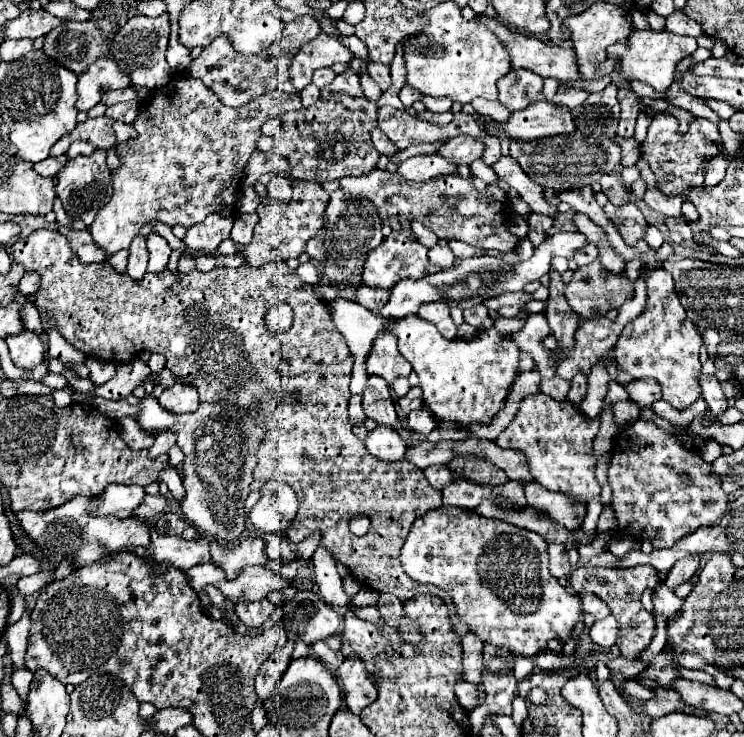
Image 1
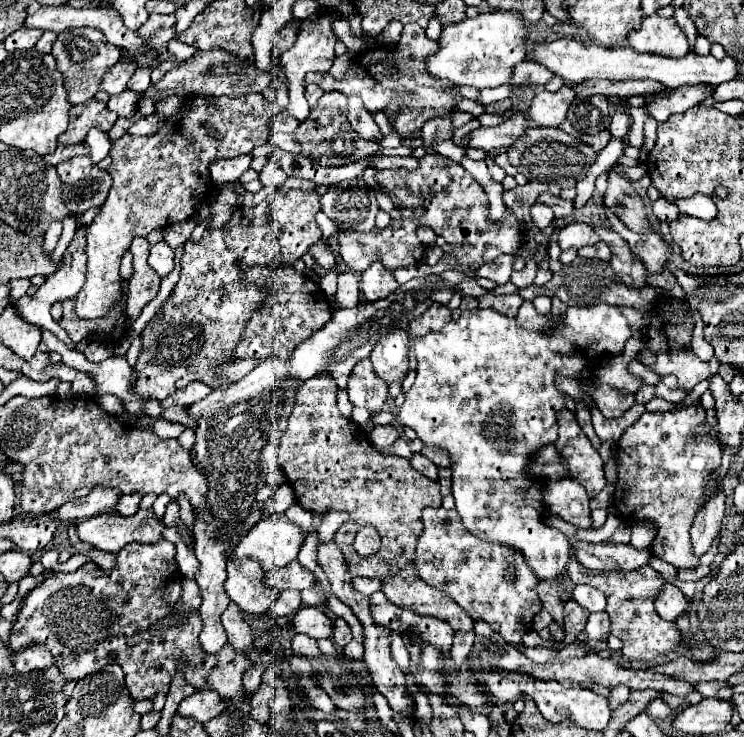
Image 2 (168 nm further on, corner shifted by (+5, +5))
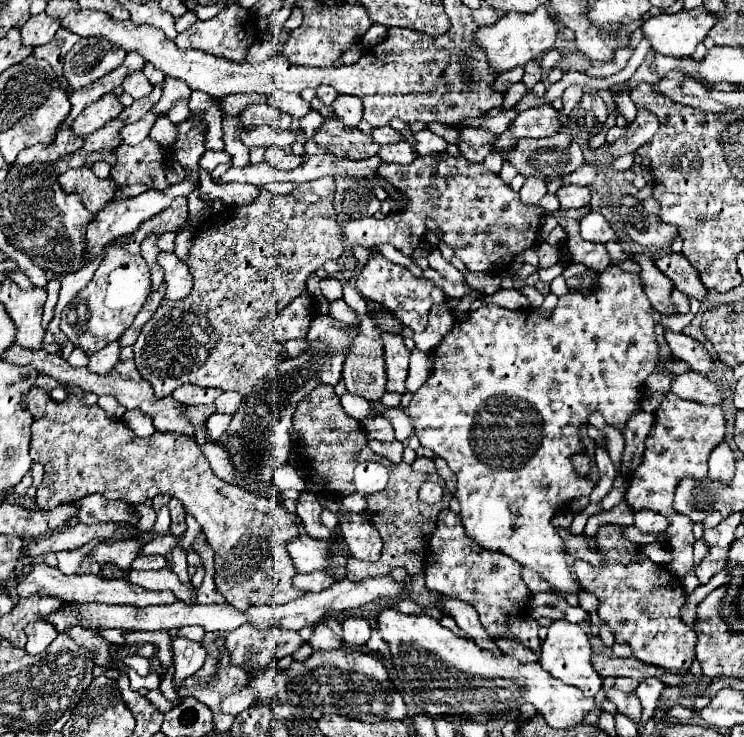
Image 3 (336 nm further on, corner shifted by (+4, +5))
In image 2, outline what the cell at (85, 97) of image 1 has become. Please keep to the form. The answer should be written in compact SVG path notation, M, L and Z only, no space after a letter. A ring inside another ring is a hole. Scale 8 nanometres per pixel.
M119 62L115 66L111 66L105 74L103 74L103 80L99 82L99 90L105 90L109 96L113 94L119 94L127 88L127 82L131 78L131 74L135 72L135 64L133 62Z

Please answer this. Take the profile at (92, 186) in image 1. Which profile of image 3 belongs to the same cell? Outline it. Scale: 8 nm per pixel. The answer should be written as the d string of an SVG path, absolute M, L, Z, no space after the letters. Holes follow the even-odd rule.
M90 168L68 170L58 176L58 184L64 188L64 192L78 194L82 198L82 204L90 212L104 208L104 204L108 204L116 192L116 182L112 182L110 178L96 178Z

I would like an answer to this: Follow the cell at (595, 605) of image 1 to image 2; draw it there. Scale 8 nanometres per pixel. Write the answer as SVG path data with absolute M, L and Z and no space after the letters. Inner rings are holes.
M587 584L573 588L573 600L575 600L577 604L581 604L583 608L587 608L589 612L605 610L605 604L607 604L603 592L599 592L597 588L587 586Z

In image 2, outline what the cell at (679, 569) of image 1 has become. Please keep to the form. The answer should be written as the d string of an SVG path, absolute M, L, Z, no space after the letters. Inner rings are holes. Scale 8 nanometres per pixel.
M719 492L715 494L695 516L695 522L690 529L691 542L693 542L693 554L697 558L701 558L711 542L715 540L715 536L721 530L721 522L725 516L725 494Z

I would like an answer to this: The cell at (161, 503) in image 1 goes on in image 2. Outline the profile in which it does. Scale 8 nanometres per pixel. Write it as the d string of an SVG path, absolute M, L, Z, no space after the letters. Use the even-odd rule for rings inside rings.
M139 494L121 496L121 498L119 498L119 504L117 504L117 512L119 512L121 516L133 516L133 514L137 512L137 508L139 508L141 498L143 498L143 496L139 496Z

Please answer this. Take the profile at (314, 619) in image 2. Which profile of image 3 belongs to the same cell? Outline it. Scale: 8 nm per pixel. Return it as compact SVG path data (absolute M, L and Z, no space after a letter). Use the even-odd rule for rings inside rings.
M318 624L316 632L314 632L312 640L310 640L310 646L314 650L332 650L332 648L340 648L342 646L342 638L336 636L328 626Z

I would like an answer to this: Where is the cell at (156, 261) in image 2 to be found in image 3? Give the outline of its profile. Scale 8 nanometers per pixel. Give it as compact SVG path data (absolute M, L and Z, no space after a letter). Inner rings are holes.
M162 252L158 256L158 264L164 268L166 274L166 300L176 302L192 292L192 276L188 272L188 266L176 254Z

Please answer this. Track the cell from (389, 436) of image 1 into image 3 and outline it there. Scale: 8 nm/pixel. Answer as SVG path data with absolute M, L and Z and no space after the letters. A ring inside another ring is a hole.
M380 414L364 418L360 422L360 426L362 426L362 432L368 436L368 440L380 440L380 442L392 442L394 440L392 424Z

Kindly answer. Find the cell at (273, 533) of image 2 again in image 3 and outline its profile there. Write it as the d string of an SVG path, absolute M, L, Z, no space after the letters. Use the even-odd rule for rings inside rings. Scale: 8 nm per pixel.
M336 532L328 540L316 540L306 534L288 542L290 558L298 572L330 568L336 578L346 578L346 562L352 556L342 536Z

